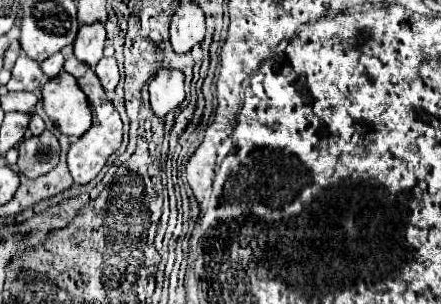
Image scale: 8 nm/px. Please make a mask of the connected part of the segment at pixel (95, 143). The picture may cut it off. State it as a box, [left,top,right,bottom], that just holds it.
[62,46,122,184]

